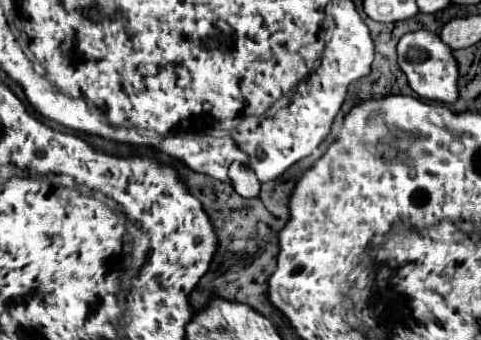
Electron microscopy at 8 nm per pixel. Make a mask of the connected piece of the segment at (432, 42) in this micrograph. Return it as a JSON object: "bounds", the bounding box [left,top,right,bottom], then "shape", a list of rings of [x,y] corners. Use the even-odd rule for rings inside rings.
{"bounds":[397,30,459,104],"shape":[[[417,30],[405,34],[397,44],[397,62],[399,68],[405,72],[409,86],[421,98],[439,100],[447,104],[453,104],[457,100],[457,80],[459,80],[457,60],[453,58],[449,46],[443,44],[437,34],[429,30]]]}

